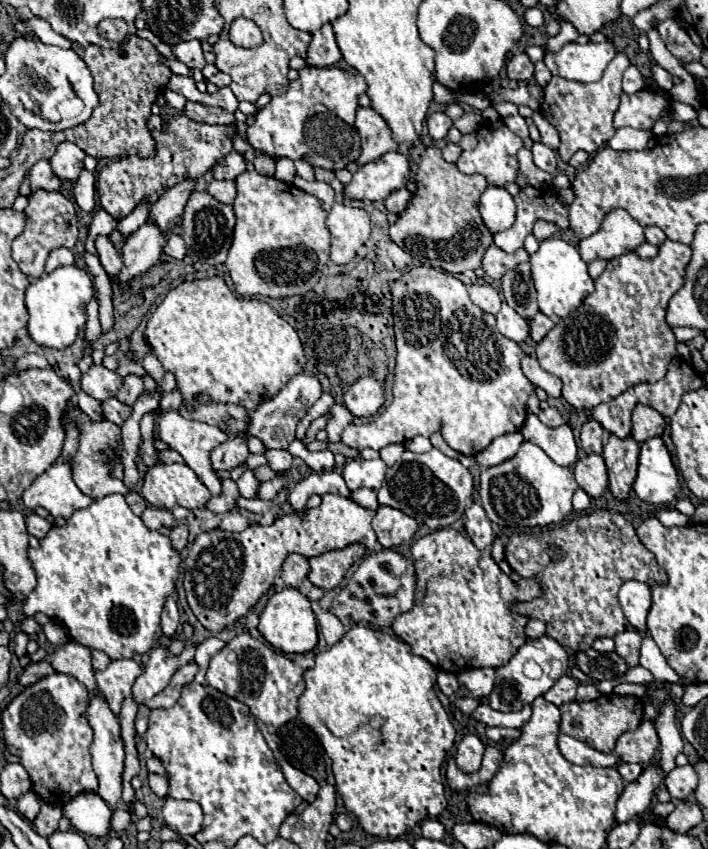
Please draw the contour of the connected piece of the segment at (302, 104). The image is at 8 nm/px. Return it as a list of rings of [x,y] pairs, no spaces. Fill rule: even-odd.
[[[304,67],[298,71],[298,79],[290,81],[284,95],[272,97],[270,103],[256,113],[256,123],[248,127],[246,139],[256,151],[274,159],[304,159],[312,167],[344,169],[348,163],[356,161],[360,149],[354,115],[358,97],[364,91],[364,77],[356,71],[344,71],[340,67]]]

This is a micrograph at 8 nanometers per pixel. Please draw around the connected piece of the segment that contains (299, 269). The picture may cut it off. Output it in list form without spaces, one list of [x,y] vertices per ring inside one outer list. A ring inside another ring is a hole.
[[[244,171],[236,177],[238,195],[234,201],[236,227],[234,241],[228,253],[228,273],[234,281],[236,293],[242,297],[272,297],[284,299],[292,295],[304,295],[314,289],[318,283],[324,265],[330,259],[330,233],[324,225],[326,211],[320,207],[320,201],[290,183],[278,181],[274,177],[260,175],[256,171]]]

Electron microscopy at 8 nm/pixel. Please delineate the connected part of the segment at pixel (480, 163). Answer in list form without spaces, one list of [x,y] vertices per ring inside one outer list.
[[[500,119],[494,121],[494,123],[484,123],[478,129],[476,139],[478,139],[476,149],[464,151],[460,155],[460,159],[456,161],[456,167],[462,173],[480,173],[480,175],[484,175],[490,185],[504,187],[504,185],[516,181],[516,175],[518,175],[518,159],[516,159],[516,153],[522,149],[522,139],[516,137],[516,135],[512,135],[512,131],[508,131],[506,123],[500,121]]]

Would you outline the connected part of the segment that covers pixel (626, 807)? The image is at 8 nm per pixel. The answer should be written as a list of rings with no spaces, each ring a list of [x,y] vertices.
[[[658,765],[648,767],[640,775],[640,779],[630,783],[616,803],[616,813],[614,813],[616,823],[628,823],[634,817],[646,813],[646,809],[650,809],[652,795],[660,783],[662,783],[662,775]]]

